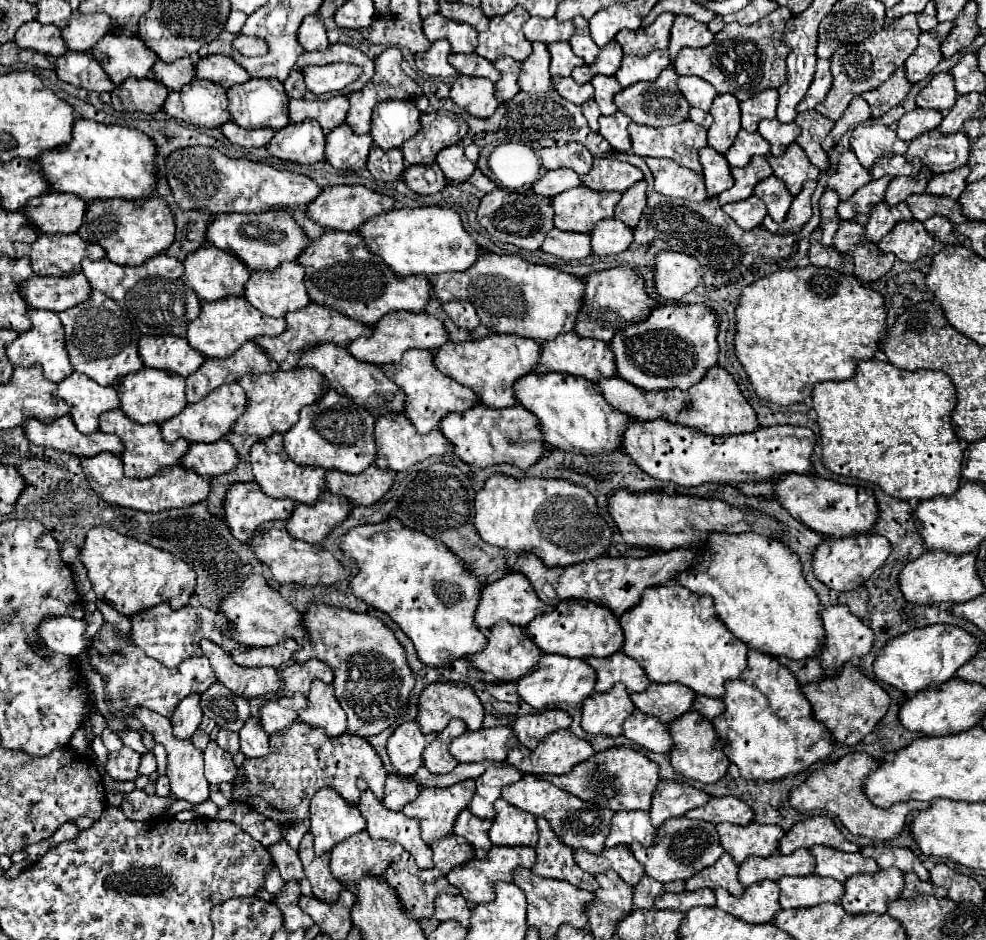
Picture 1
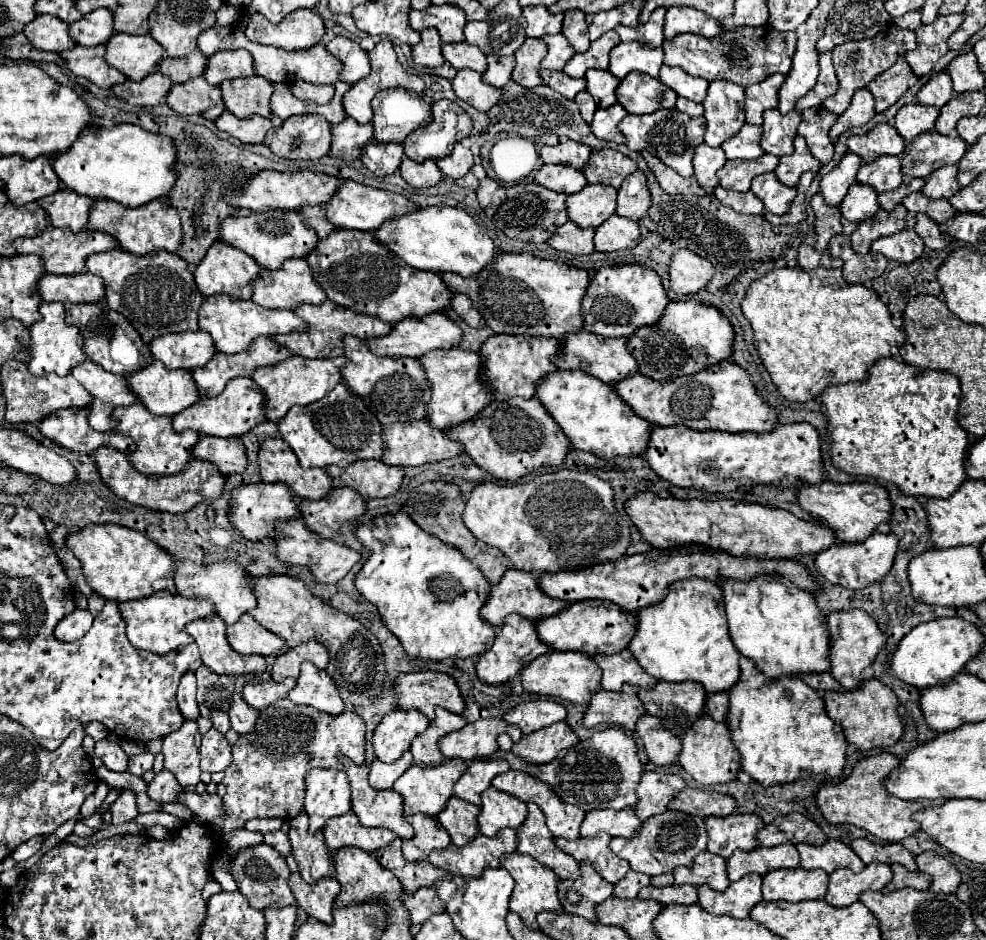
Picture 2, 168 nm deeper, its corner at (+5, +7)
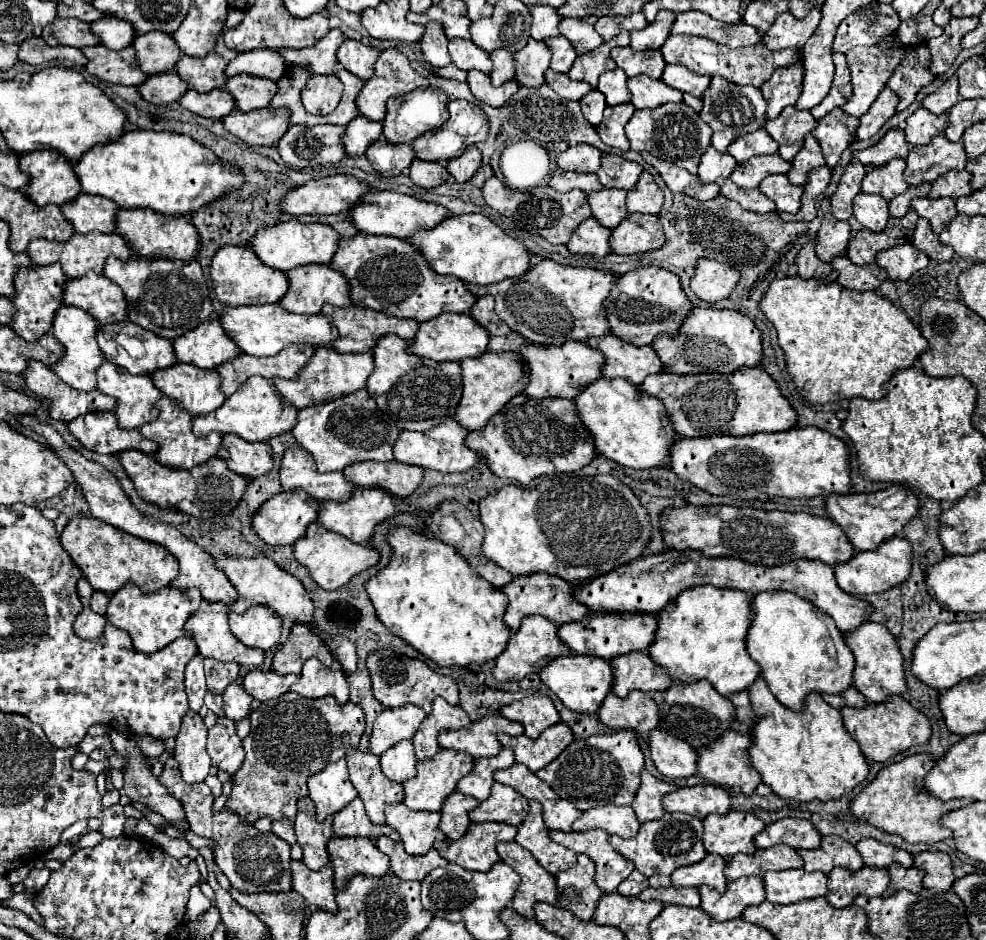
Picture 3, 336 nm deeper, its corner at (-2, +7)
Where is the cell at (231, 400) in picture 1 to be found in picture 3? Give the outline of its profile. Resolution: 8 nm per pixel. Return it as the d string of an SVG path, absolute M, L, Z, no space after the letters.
M252 376L244 384L244 390L238 390L236 394L228 396L224 406L220 406L216 412L194 418L192 430L196 436L206 436L210 432L220 432L220 434L232 432L232 434L238 434L240 438L244 438L246 442L266 442L274 436L290 432L296 426L296 414L298 414L298 408L288 404L280 396L280 392L276 390L272 380Z

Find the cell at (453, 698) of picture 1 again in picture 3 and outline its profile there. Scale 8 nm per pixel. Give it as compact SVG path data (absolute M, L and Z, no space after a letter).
M390 648L376 650L366 658L368 674L372 680L372 694L384 708L398 708L402 704L414 704L422 708L426 714L432 710L432 702L436 696L442 696L448 704L458 704L458 686L452 678L442 676L430 670L422 660L408 658L404 654L390 654Z

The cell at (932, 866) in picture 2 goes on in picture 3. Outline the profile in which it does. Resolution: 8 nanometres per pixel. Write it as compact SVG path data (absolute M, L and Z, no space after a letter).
M920 852L914 856L914 866L926 872L926 876L922 878L924 888L948 892L952 882L956 880L952 872L952 860L946 852Z

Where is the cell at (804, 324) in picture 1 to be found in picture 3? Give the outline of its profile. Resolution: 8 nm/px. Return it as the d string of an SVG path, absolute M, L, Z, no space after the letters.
M798 276L778 278L768 288L760 302L760 310L774 324L778 332L780 348L786 354L788 372L794 384L804 392L810 402L840 402L852 398L880 400L888 394L886 382L894 372L910 368L922 352L928 350L926 338L910 322L902 308L894 306L890 300L876 292L850 292L840 288L840 284L822 284L816 280L804 280Z

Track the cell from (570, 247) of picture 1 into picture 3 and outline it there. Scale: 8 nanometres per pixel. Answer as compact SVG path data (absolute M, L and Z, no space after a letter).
M588 218L572 232L572 238L566 246L572 254L606 256L610 254L610 236L610 228L604 228L596 218Z

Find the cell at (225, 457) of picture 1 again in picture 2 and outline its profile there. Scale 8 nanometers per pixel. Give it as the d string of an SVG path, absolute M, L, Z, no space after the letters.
M203 436L191 448L191 454L197 460L207 460L207 462L215 464L223 476L241 472L247 466L245 448L243 448L239 438L209 438L209 436Z

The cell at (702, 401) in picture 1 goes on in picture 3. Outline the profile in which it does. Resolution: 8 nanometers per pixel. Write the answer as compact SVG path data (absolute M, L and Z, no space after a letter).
M742 368L732 374L652 374L640 386L642 392L666 404L674 430L686 438L712 434L746 436L758 432L784 432L796 428L798 414L782 396L776 380L764 368Z

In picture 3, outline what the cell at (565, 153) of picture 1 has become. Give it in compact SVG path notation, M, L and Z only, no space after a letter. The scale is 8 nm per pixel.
M576 144L570 146L566 152L556 154L556 164L562 170L574 170L574 172L598 172L600 168L600 150L588 144Z

